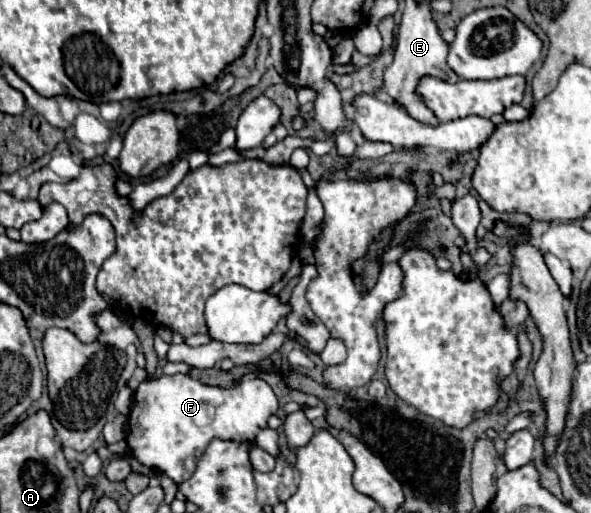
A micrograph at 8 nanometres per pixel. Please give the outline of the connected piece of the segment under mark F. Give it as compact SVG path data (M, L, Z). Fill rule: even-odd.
M186 374L160 376L138 386L128 418L126 442L140 464L180 484L192 476L194 458L212 438L254 440L276 410L276 394L262 378L240 380L230 388L218 388L202 384Z

